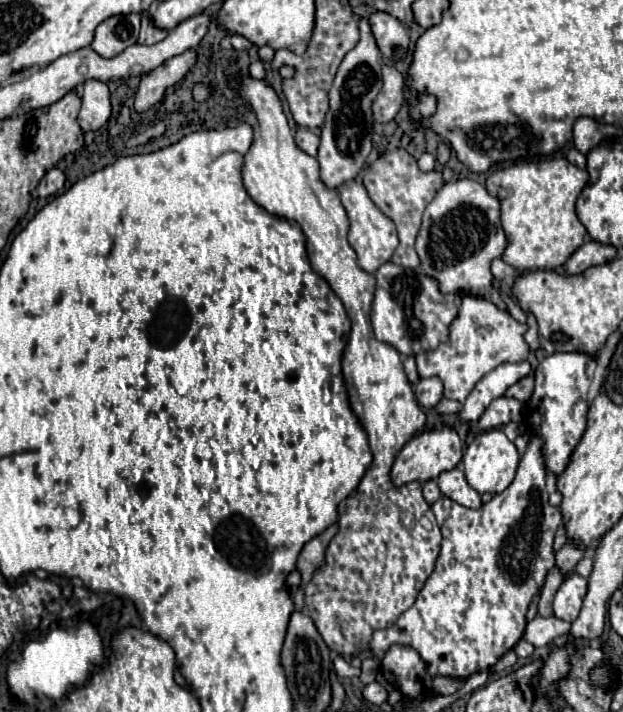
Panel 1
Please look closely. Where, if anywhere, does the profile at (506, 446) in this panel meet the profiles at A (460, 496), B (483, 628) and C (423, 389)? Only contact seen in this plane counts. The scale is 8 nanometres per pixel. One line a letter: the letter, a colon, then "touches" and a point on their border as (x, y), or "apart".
A: touches (468, 482)
B: touches (512, 479)
C: apart

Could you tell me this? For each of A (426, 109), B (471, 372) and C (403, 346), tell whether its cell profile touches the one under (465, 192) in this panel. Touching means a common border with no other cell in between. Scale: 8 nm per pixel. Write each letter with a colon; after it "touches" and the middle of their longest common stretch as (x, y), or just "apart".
A: apart
B: touches (487, 299)
C: touches (439, 284)

